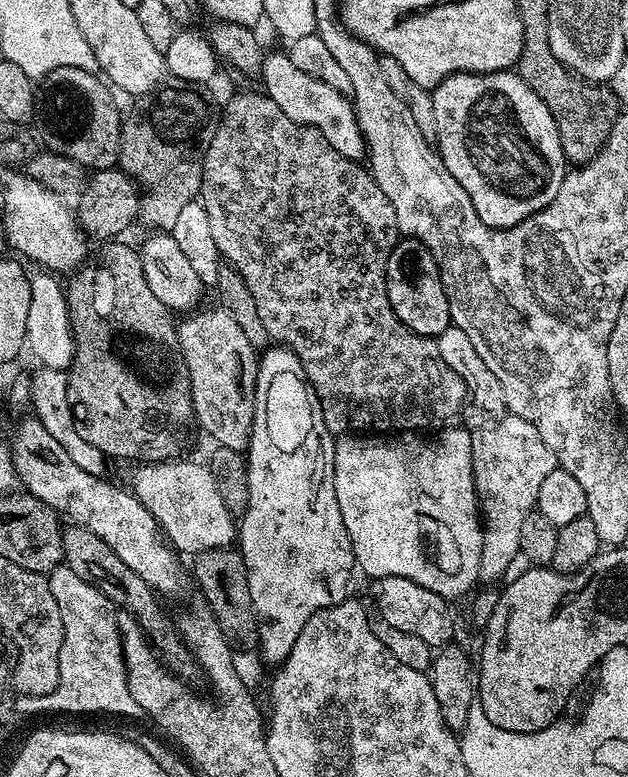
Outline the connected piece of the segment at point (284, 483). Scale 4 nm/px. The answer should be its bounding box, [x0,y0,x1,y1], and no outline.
[238,346,356,666]

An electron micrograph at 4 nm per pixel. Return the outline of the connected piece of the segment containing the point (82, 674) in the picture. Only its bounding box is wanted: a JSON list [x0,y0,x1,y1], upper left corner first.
[36,566,140,717]

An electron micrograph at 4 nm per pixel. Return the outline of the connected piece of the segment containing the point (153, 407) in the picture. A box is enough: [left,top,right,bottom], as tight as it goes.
[66,262,193,462]

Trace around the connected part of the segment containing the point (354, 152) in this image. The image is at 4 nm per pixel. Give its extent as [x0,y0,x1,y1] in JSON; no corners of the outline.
[259,51,366,161]

